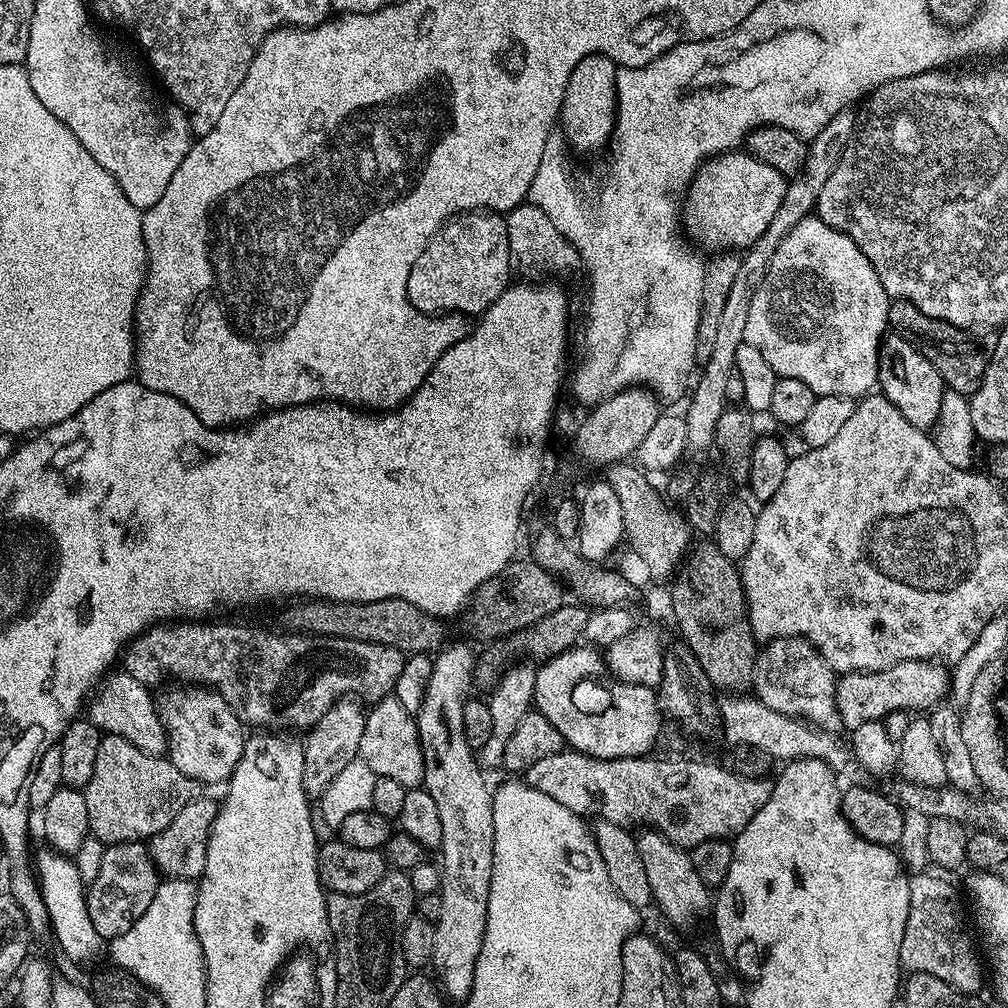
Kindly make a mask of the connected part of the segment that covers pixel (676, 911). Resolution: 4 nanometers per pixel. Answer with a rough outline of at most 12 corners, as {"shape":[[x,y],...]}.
{"shape":[[644,830],[636,849],[655,907],[684,928],[710,908],[691,855]]}

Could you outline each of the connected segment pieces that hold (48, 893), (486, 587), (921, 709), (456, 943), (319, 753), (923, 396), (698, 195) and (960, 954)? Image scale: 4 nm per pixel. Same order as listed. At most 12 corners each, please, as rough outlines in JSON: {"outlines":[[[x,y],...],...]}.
{"outlines":[[[34,856],[51,939],[70,963],[99,965],[106,941],[90,922],[75,859]],[[513,559],[473,594],[470,635],[527,631],[565,603],[557,577]],[[932,660],[843,673],[834,712],[845,729],[891,712],[927,713],[949,695]],[[468,648],[415,712],[438,805],[442,914],[431,967],[472,992],[494,862],[493,789],[466,742]],[[339,700],[303,741],[302,786],[319,798],[360,754],[365,709]],[[885,335],[879,395],[906,422],[935,429],[942,374],[901,336]],[[746,150],[696,171],[683,231],[701,249],[747,250],[788,180]],[[913,875],[900,966],[979,993],[986,968],[948,880]]]}

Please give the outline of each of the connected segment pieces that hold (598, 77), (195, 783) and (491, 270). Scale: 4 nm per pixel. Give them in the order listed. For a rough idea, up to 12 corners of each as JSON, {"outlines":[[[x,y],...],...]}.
{"outlines":[[[608,56],[574,66],[558,105],[573,149],[607,145],[616,125]],[[101,735],[89,833],[151,841],[202,794],[167,755]],[[463,213],[414,262],[425,315],[483,315],[509,287],[504,216]]]}

